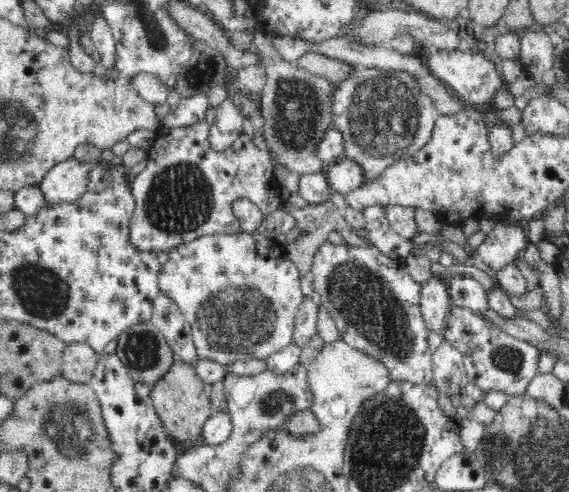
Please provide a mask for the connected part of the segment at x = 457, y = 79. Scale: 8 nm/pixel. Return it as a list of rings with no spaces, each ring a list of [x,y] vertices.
[[[456,50],[456,52],[426,53],[429,70],[438,79],[442,80],[454,95],[466,105],[475,107],[495,98],[504,88],[506,80],[502,72],[496,69],[489,56],[482,53],[473,53]]]

